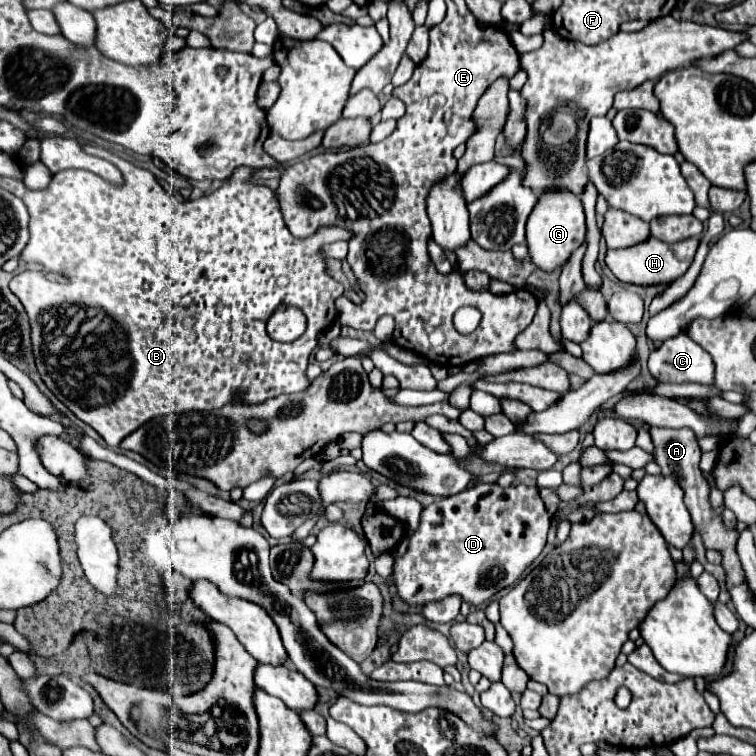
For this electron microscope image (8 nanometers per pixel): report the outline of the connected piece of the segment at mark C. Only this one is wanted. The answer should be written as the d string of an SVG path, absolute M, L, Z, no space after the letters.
M685 332L667 342L665 348L661 344L649 356L649 372L657 382L713 384L713 360L699 344Z

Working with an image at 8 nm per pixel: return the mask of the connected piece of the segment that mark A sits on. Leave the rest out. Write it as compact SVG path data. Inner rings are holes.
M651 426L649 428L651 432L651 440L653 440L653 446L655 446L655 462L661 466L663 474L665 476L671 476L675 482L679 482L679 486L683 488L685 492L685 504L687 508L691 510L691 520L693 520L693 526L695 530L701 534L701 540L705 544L707 550L717 550L721 552L723 560L721 560L721 566L725 570L725 576L727 576L727 590L731 590L733 586L739 586L741 582L747 582L747 576L745 576L745 570L739 562L739 556L735 552L735 544L737 544L737 538L739 538L739 532L735 528L727 528L723 524L723 518L719 512L713 510L713 506L709 504L709 492L711 492L711 486L705 478L705 474L701 472L699 468L699 458L701 458L701 450L697 446L697 436L695 432L691 432L691 428L681 428L681 430L675 430L675 428L655 428Z

